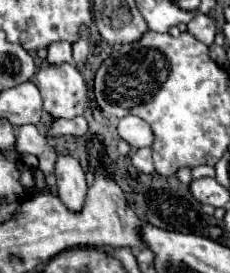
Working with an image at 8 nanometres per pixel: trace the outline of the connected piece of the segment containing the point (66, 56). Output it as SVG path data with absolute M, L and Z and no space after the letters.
M65 41L51 43L51 45L49 45L47 61L53 63L53 65L61 65L61 63L65 63L65 61L71 61L71 45L65 43Z

